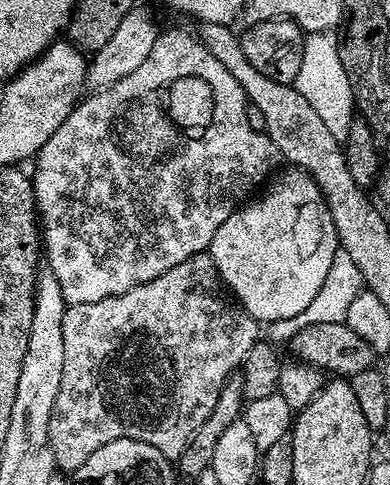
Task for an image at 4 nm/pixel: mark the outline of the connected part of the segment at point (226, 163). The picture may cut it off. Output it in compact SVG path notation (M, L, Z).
M168 29L165 33L163 30L157 36L149 57L135 71L130 71L126 79L118 79L118 83L106 89L89 92L70 111L62 127L58 127L58 131L50 135L48 142L36 154L36 173L31 174L32 194L36 197L38 217L42 222L42 241L46 246L46 265L48 261L47 268L54 279L58 279L58 287L62 287L62 295L68 305L98 303L98 299L122 295L170 271L170 267L178 267L178 263L205 252L211 246L214 231L218 231L218 227L222 227L222 223L230 219L232 212L245 204L273 176L277 168L275 165L282 161L274 142L268 134L256 128L250 113L248 117L248 111L250 112L249 99L238 79L234 79L234 75L230 75L230 71L226 71L226 67L218 59L214 59L214 55L210 55L195 32L187 33L184 29Z

